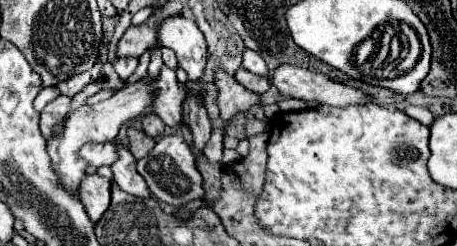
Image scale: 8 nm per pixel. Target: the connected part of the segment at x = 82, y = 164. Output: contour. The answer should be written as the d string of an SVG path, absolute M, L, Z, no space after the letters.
M158 49L152 51L152 61L150 61L148 73L138 83L126 85L124 89L116 91L110 99L106 99L102 103L84 105L84 107L76 109L68 117L68 121L64 125L64 135L50 137L50 141L48 141L48 155L52 159L52 169L60 177L58 181L62 183L62 187L68 193L72 193L76 199L80 199L78 197L78 185L86 177L86 169L88 169L86 161L82 161L82 157L78 157L78 149L82 145L86 145L86 143L106 143L106 141L112 141L118 135L118 129L122 127L124 121L142 115L154 103L154 83L158 81L158 71L162 69L162 65L164 63L162 63L160 51Z

